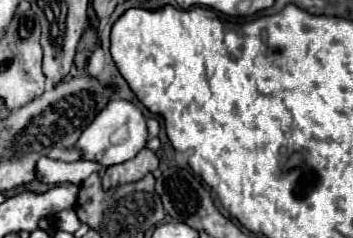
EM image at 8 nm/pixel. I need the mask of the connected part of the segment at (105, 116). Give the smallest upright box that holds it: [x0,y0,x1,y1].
[76,100,148,166]

